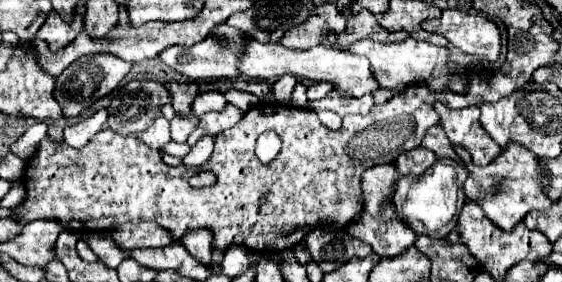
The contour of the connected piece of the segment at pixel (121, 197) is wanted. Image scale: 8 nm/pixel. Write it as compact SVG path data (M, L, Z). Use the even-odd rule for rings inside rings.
M423 83L413 89L403 89L385 105L373 107L371 115L353 119L353 127L347 125L347 129L339 131L329 131L327 127L323 127L317 119L317 113L309 109L275 103L263 103L259 107L253 107L233 129L227 129L215 137L215 151L201 165L201 169L215 171L217 175L217 183L209 189L193 189L189 185L191 167L169 167L161 161L159 151L147 147L135 137L119 137L111 129L99 131L83 149L71 149L65 143L55 147L49 139L43 139L37 153L27 161L25 167L23 181L27 189L27 199L17 207L19 223L25 225L33 219L57 219L65 229L87 233L111 231L121 223L155 221L171 233L173 243L181 243L187 231L209 229L213 233L213 249L225 251L231 247L243 247L257 253L267 251L261 255L271 255L271 251L285 251L295 243L303 241L315 229L343 229L345 225L349 225L349 221L359 217L359 213L363 211L361 173L379 163L393 163L401 153L417 147L419 139L427 133L427 129L439 121L439 115L433 109L437 97L439 95L429 91ZM369 117L403 117L403 143L395 137L389 137L389 133L385 131L379 133L381 137L377 137L377 133L371 133L369 137ZM263 131L275 131L283 145L279 155L267 165L261 163L255 155L255 143Z

